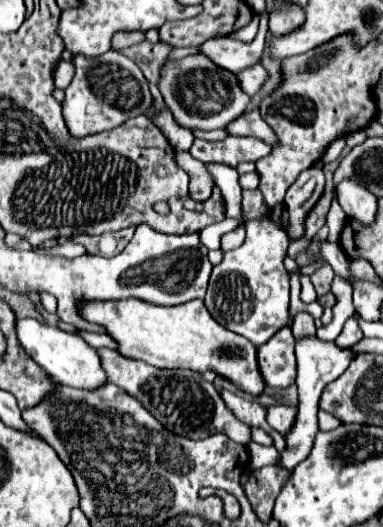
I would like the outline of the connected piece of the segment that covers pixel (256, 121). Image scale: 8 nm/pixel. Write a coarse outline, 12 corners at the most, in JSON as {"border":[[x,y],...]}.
{"border":[[258,110],[228,124],[232,136],[254,136],[274,146],[272,128]]}

